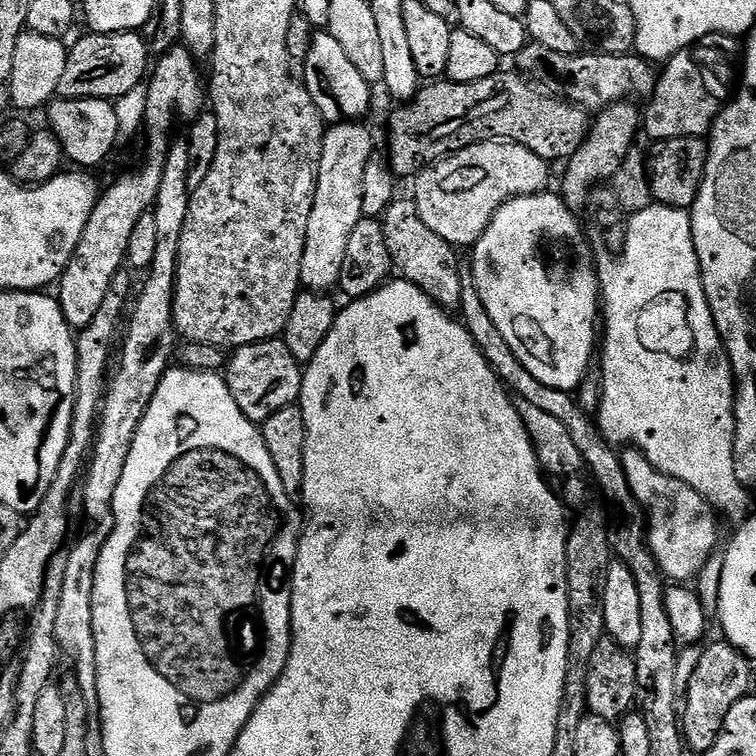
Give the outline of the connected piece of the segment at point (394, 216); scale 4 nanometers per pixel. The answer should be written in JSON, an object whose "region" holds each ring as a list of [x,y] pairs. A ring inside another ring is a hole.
{"region":[[[397,198],[382,217],[386,246],[395,268],[403,279],[416,284],[434,303],[445,310],[456,310],[462,298],[462,265],[457,249],[446,238],[438,238],[422,220],[416,209],[415,199]],[[453,308],[453,309],[452,309]]]}

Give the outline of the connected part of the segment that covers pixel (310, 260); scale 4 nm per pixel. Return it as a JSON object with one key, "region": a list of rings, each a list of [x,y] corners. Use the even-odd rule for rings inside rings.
{"region":[[[360,122],[331,125],[324,134],[320,173],[316,179],[314,206],[310,210],[310,226],[306,226],[306,246],[302,254],[300,283],[308,290],[332,290],[340,283],[342,261],[354,226],[365,219],[362,210],[362,182],[366,166],[374,159],[372,136]]]}

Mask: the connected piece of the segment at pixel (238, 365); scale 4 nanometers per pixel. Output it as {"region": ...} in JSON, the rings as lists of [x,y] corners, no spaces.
{"region":[[[280,338],[235,349],[227,357],[222,375],[228,383],[230,394],[234,394],[234,402],[238,402],[238,410],[242,410],[242,414],[246,414],[246,418],[250,418],[257,426],[263,425],[270,414],[278,414],[278,410],[296,404],[304,381],[302,365],[294,358],[294,354],[290,354]]]}

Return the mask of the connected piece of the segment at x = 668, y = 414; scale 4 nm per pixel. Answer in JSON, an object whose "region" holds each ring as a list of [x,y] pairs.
{"region":[[[653,203],[652,207],[635,213],[628,220],[628,233],[624,243],[624,251],[619,253],[616,269],[609,280],[602,284],[602,356],[604,361],[598,369],[602,377],[600,384],[600,407],[598,423],[600,433],[613,446],[631,446],[637,448],[662,474],[678,478],[686,482],[707,504],[711,504],[725,521],[740,522],[749,515],[749,489],[738,478],[734,470],[734,442],[736,441],[736,377],[732,375],[732,363],[728,351],[724,349],[722,338],[716,329],[712,311],[706,298],[706,290],[702,282],[702,274],[698,266],[698,254],[694,250],[694,234],[692,233],[692,217],[685,209],[668,208],[664,204]]]}

